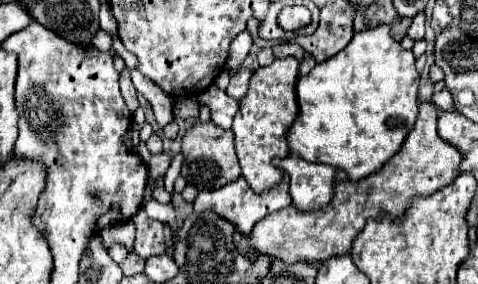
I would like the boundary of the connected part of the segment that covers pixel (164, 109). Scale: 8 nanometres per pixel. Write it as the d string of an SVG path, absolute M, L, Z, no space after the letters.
M132 70L130 72L130 78L136 86L136 90L148 100L148 104L152 106L154 110L154 116L156 116L156 122L158 126L166 126L168 122L172 122L172 96L166 94L162 88L158 88L150 78L146 78L144 74L140 74L138 70Z

